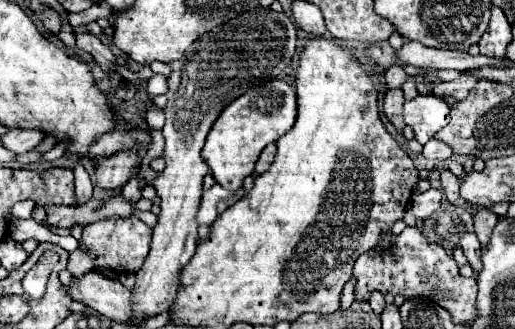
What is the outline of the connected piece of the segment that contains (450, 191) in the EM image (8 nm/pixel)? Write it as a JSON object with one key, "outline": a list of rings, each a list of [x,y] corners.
{"outline":[[[440,171],[440,185],[442,185],[442,191],[446,193],[446,199],[448,201],[452,201],[454,205],[462,205],[464,207],[464,203],[468,203],[468,201],[464,201],[462,197],[460,197],[460,193],[458,193],[458,179],[450,173],[450,171]]]}

